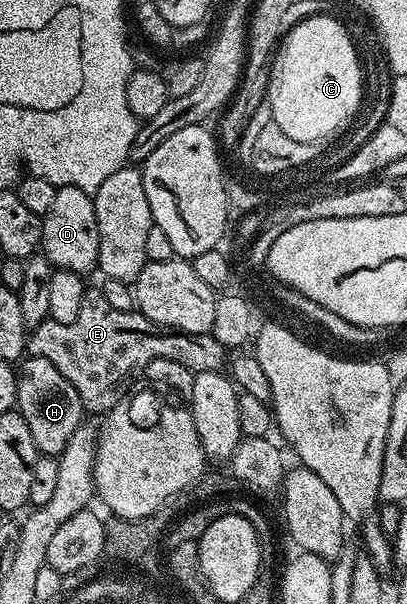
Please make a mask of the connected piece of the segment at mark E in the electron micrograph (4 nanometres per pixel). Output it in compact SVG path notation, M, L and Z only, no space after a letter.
M100 289L86 290L83 309L79 309L79 317L75 317L71 325L48 318L28 332L28 354L47 357L47 361L75 385L75 393L79 393L86 412L108 412L118 398L121 382L131 378L136 371L138 374L153 359L179 361L179 365L187 365L194 373L222 370L227 351L217 344L213 334L188 335L149 325L145 335L133 335L129 339L129 318L130 312L114 309Z

